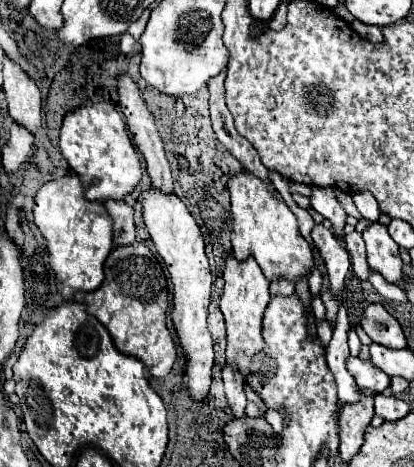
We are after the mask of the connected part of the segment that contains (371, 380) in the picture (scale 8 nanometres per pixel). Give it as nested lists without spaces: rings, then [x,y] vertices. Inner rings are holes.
[[[348,357],[346,365],[360,389],[370,391],[370,393],[382,393],[390,387],[390,377],[384,371],[378,371],[378,367],[374,367],[374,363],[362,361],[358,357]]]

